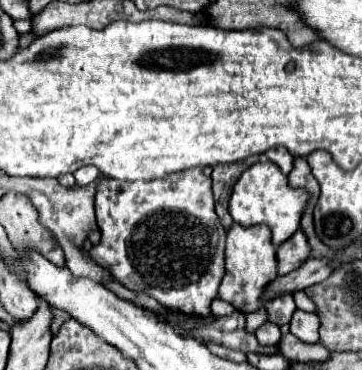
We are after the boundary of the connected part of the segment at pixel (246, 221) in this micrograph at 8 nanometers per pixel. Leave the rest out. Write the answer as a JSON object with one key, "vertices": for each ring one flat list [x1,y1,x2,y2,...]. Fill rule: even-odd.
{"vertices":[[267,161,267,163,251,165,241,175,241,179,235,183,231,199,229,199,229,215,233,217,235,223,243,227,251,227,259,223,269,225,273,233,273,245,279,247,299,229,299,221,301,221,305,203,307,203,307,193,301,189,291,189,281,169,275,163]]}

